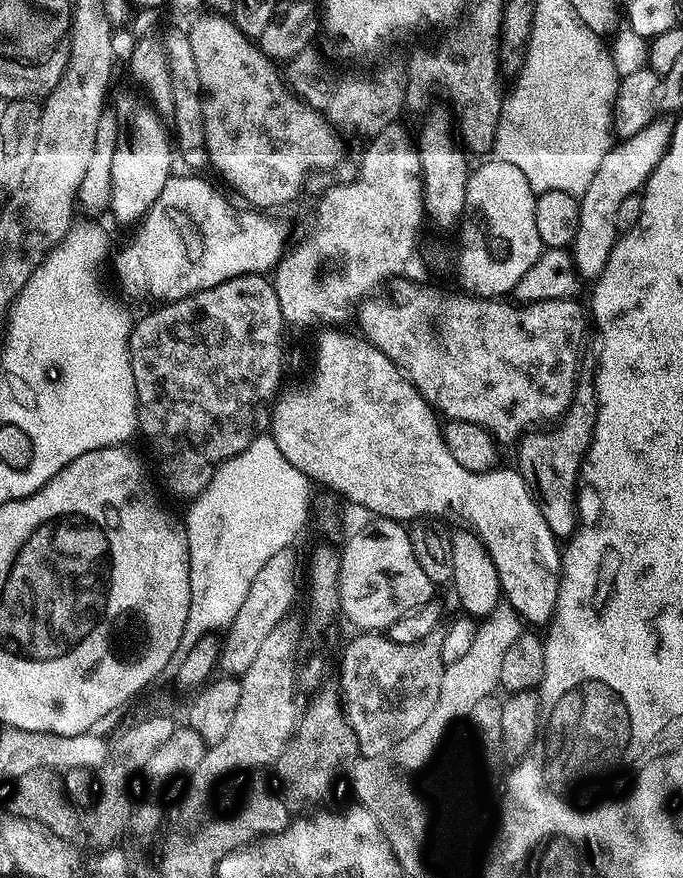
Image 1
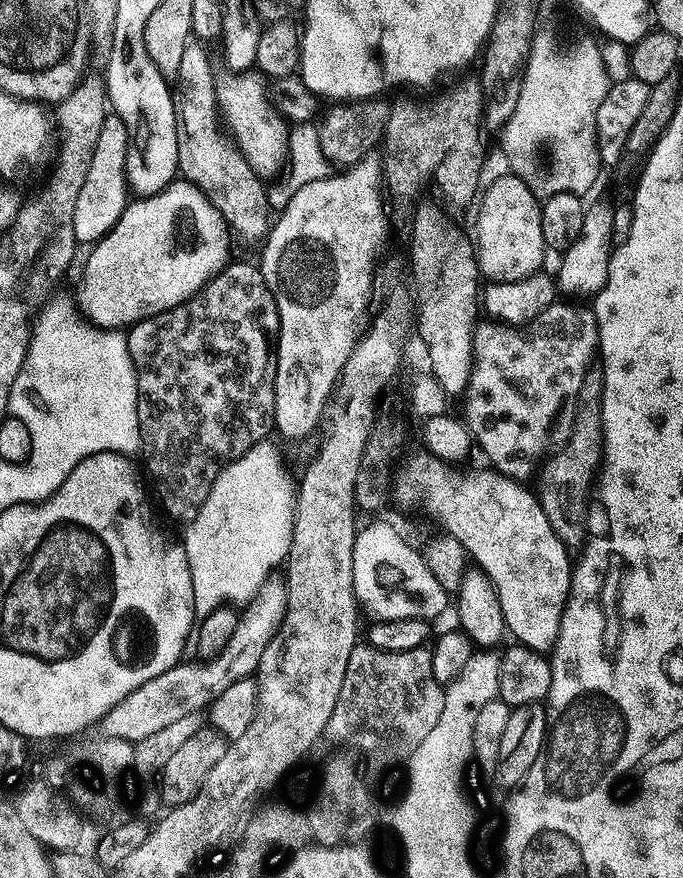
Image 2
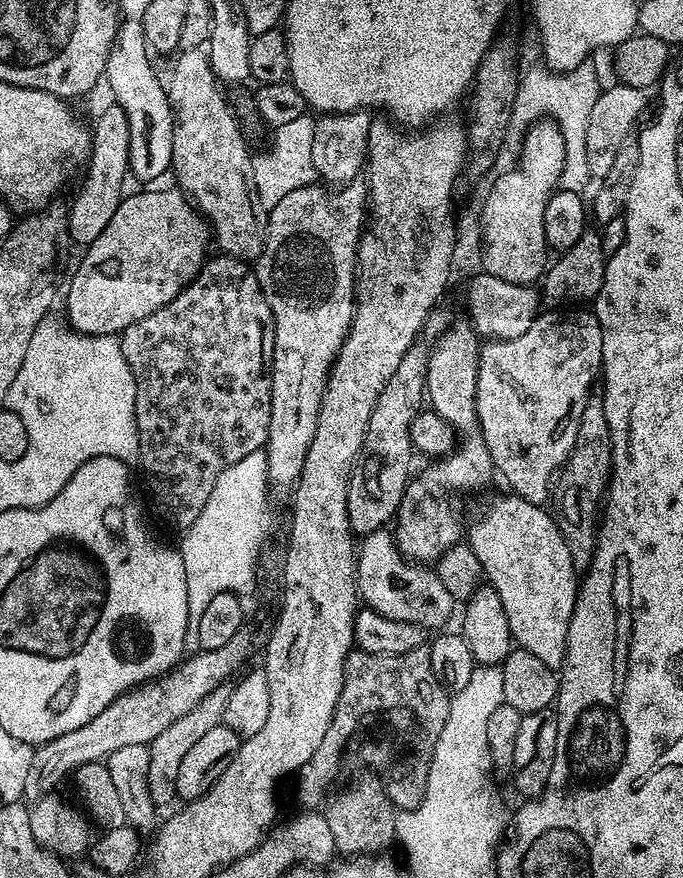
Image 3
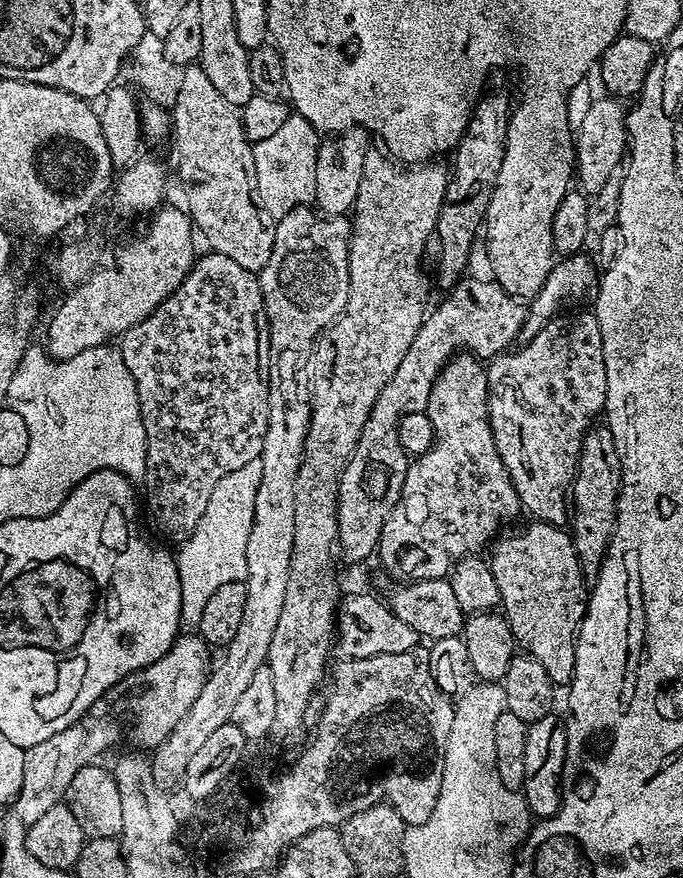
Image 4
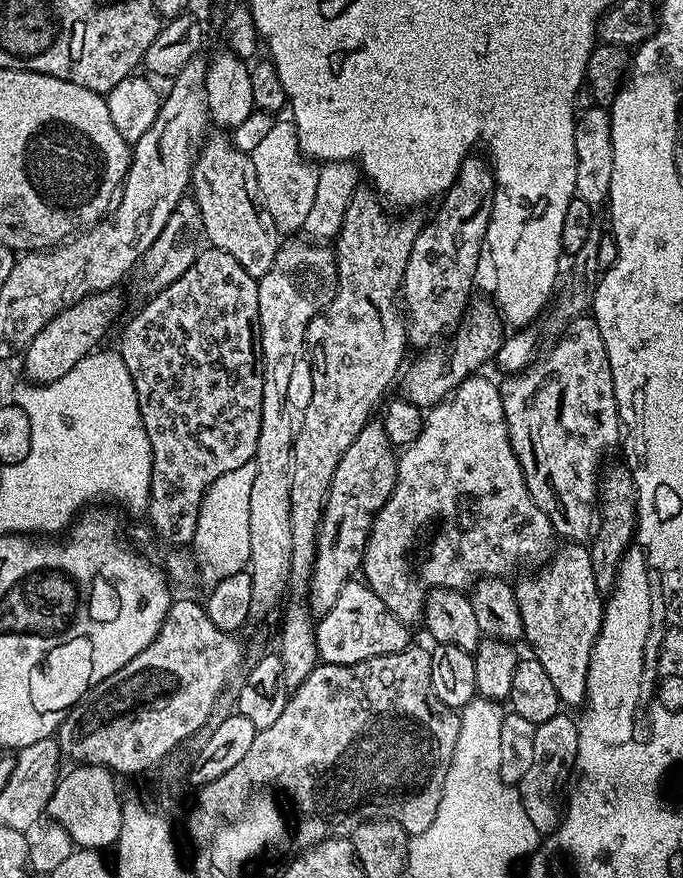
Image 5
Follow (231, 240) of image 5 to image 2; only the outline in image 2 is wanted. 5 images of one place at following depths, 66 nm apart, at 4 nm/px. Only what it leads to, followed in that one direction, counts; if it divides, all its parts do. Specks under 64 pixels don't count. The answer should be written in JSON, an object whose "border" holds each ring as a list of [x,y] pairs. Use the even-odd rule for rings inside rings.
{"border":[[[190,42],[184,50],[182,50],[182,66],[180,67],[180,74],[174,84],[174,95],[172,101],[176,107],[176,133],[178,134],[178,172],[183,179],[190,181],[190,183],[198,190],[202,190],[202,194],[206,194],[206,198],[210,203],[216,207],[218,214],[222,214],[222,218],[227,222],[229,229],[237,237],[241,236],[244,240],[257,240],[257,242],[263,241],[267,237],[268,230],[270,227],[270,216],[268,220],[268,192],[264,189],[265,181],[261,177],[257,176],[256,172],[253,171],[251,166],[244,161],[244,156],[235,148],[235,145],[221,132],[218,127],[218,109],[216,107],[216,77],[217,75],[212,72],[212,62],[208,58],[208,52],[203,43]]]}

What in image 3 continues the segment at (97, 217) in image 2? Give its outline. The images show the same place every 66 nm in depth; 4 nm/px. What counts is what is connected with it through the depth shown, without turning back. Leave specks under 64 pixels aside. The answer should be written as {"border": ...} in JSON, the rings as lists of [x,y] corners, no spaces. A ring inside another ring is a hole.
{"border":[[[109,103],[109,108],[100,112],[96,125],[90,128],[90,157],[88,177],[84,180],[84,189],[76,196],[76,201],[68,208],[68,235],[71,243],[87,246],[106,230],[110,218],[114,218],[114,210],[118,210],[124,188],[124,175],[129,175],[128,159],[130,158],[130,122],[126,122],[126,114],[119,104]]]}

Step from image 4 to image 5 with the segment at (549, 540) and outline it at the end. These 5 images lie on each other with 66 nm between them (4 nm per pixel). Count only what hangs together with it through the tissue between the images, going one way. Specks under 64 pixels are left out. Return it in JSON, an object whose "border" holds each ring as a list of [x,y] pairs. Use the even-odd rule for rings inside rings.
{"border":[[[568,542],[563,546],[565,548],[555,549],[556,557],[545,566],[544,572],[515,581],[514,593],[518,614],[522,616],[524,640],[532,647],[531,655],[538,662],[542,662],[542,670],[546,670],[550,682],[554,682],[554,690],[558,690],[561,705],[568,707],[569,704],[570,707],[579,709],[584,704],[590,654],[604,617],[605,601],[594,578],[591,551],[580,542]]]}

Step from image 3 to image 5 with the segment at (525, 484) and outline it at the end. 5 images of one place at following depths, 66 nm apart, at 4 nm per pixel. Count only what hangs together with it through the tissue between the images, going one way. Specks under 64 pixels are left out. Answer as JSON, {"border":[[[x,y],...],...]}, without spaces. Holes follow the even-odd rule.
{"border":[[[588,314],[579,316],[555,342],[541,360],[533,359],[523,371],[505,375],[498,387],[510,446],[522,466],[530,498],[546,514],[557,537],[584,542],[594,532],[600,459],[621,443],[622,425],[598,322]]]}

